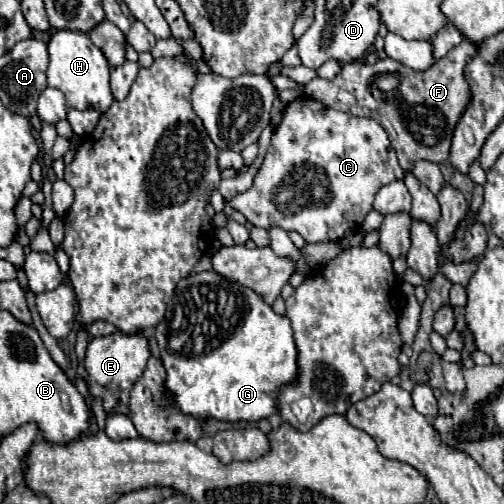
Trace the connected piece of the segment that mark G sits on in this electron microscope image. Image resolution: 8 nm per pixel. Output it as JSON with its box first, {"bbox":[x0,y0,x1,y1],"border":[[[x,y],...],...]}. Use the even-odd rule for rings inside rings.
{"bbox":[154,271,296,423],"border":[[[204,271],[204,273],[192,273],[188,275],[186,279],[182,279],[178,285],[176,285],[176,291],[166,307],[166,315],[164,319],[158,323],[156,331],[154,331],[154,337],[158,341],[158,347],[160,347],[160,359],[164,363],[164,369],[166,369],[166,379],[164,379],[164,389],[166,393],[172,397],[172,403],[168,403],[166,407],[174,407],[178,409],[180,413],[184,415],[192,415],[196,419],[218,419],[218,421],[228,421],[228,423],[240,423],[240,421],[260,421],[260,419],[266,419],[270,415],[276,413],[276,393],[278,393],[278,387],[284,385],[284,383],[290,383],[296,379],[296,345],[294,345],[294,335],[292,335],[292,327],[288,323],[288,317],[286,315],[276,315],[272,311],[270,305],[266,305],[252,289],[248,287],[240,287],[238,283],[230,283],[226,281],[224,277],[220,277],[218,273],[214,271]],[[174,319],[180,319],[180,327],[172,327],[172,321]]]}

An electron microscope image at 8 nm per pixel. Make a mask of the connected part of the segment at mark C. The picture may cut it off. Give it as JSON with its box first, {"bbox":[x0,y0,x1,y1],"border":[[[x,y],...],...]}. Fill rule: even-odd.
{"bbox":[228,97,404,243],"border":[[[298,97],[284,109],[282,123],[272,135],[272,143],[258,173],[254,175],[252,187],[228,203],[254,227],[280,227],[284,231],[296,231],[306,239],[306,243],[342,241],[344,235],[358,229],[372,211],[372,201],[378,189],[392,181],[400,181],[402,177],[404,171],[398,165],[396,151],[390,145],[386,131],[374,119],[336,111],[310,97]]]}

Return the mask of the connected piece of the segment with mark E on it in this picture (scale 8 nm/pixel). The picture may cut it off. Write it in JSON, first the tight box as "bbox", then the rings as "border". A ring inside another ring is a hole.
{"bbox":[84,333,150,415],"border":[[[112,333],[108,337],[98,337],[88,343],[84,367],[86,377],[84,383],[88,385],[88,391],[92,397],[96,397],[106,415],[122,413],[128,415],[128,393],[132,389],[132,383],[140,377],[140,371],[144,371],[144,363],[148,361],[150,349],[146,335],[124,335],[124,333]]]}

